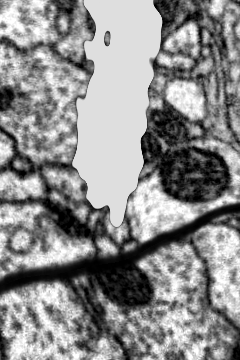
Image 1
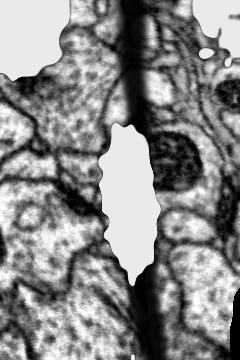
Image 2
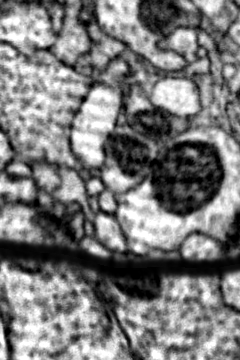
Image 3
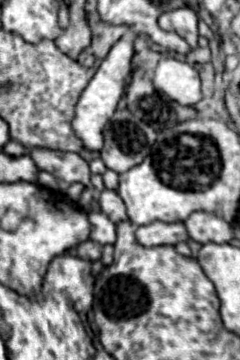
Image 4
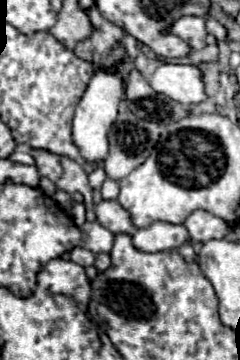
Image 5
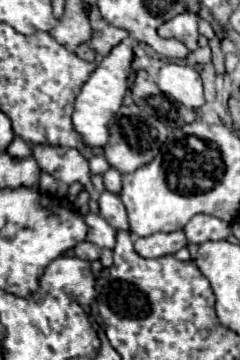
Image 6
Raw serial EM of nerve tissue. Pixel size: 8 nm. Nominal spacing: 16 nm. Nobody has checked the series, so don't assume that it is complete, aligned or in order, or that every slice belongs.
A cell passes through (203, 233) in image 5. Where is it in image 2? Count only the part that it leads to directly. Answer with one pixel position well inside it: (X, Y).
(182, 227)

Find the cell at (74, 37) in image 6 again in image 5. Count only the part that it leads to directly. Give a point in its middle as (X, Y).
(73, 25)

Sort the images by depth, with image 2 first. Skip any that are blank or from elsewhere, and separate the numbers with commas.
2, 1, 4, 6, 3, 5

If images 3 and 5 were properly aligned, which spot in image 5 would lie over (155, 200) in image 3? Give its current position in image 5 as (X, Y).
(158, 175)

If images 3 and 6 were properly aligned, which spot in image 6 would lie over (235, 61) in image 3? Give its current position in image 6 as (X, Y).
(236, 50)

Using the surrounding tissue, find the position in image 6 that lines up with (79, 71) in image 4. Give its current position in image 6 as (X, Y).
(79, 64)

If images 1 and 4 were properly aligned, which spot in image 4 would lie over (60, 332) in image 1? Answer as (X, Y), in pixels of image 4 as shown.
(62, 351)

